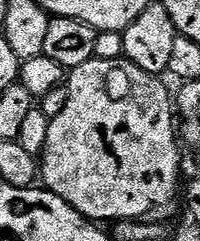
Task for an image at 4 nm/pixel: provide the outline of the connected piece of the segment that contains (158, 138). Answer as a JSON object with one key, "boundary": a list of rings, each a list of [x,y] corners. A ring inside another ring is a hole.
{"boundary":[[[93,57],[88,63],[80,63],[80,67],[69,70],[68,84],[68,104],[60,115],[50,119],[48,129],[48,139],[40,154],[40,181],[45,188],[56,194],[64,203],[68,203],[81,216],[87,217],[95,223],[117,223],[120,221],[136,221],[149,218],[149,213],[154,213],[157,209],[166,209],[174,200],[180,197],[180,185],[178,180],[182,177],[182,153],[178,150],[178,133],[174,130],[174,117],[176,121],[176,105],[172,100],[172,93],[166,90],[166,85],[162,82],[161,76],[144,71],[136,67],[136,63],[127,61],[122,57],[116,59],[100,59]]]}

